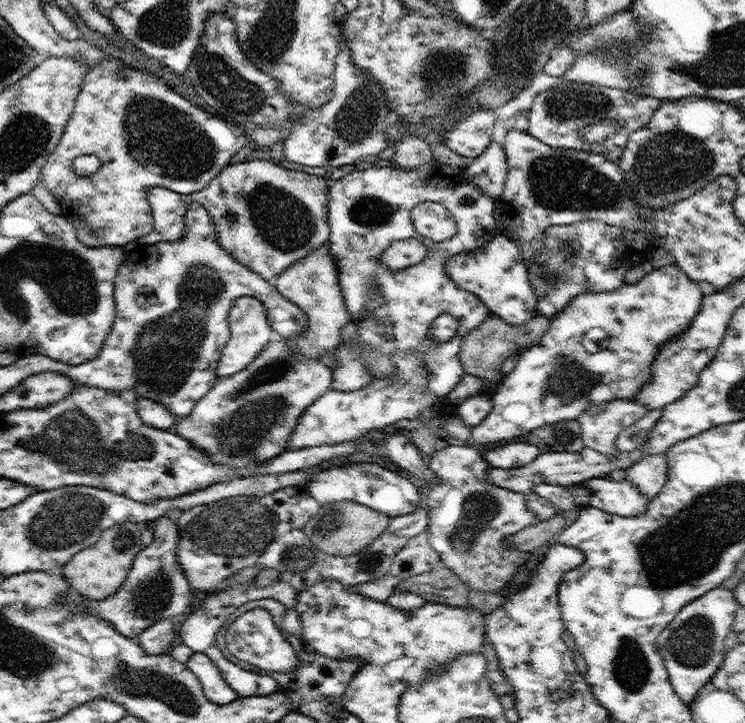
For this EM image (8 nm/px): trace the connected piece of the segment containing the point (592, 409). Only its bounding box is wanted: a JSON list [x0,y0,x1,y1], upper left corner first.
[578,400,648,455]

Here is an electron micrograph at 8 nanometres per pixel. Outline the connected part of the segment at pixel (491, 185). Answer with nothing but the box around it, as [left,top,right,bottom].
[465,141,507,198]

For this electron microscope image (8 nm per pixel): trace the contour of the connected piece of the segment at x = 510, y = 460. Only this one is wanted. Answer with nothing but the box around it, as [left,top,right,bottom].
[484,442,541,469]

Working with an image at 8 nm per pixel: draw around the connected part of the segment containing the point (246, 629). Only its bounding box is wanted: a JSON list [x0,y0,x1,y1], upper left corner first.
[225,607,298,674]

